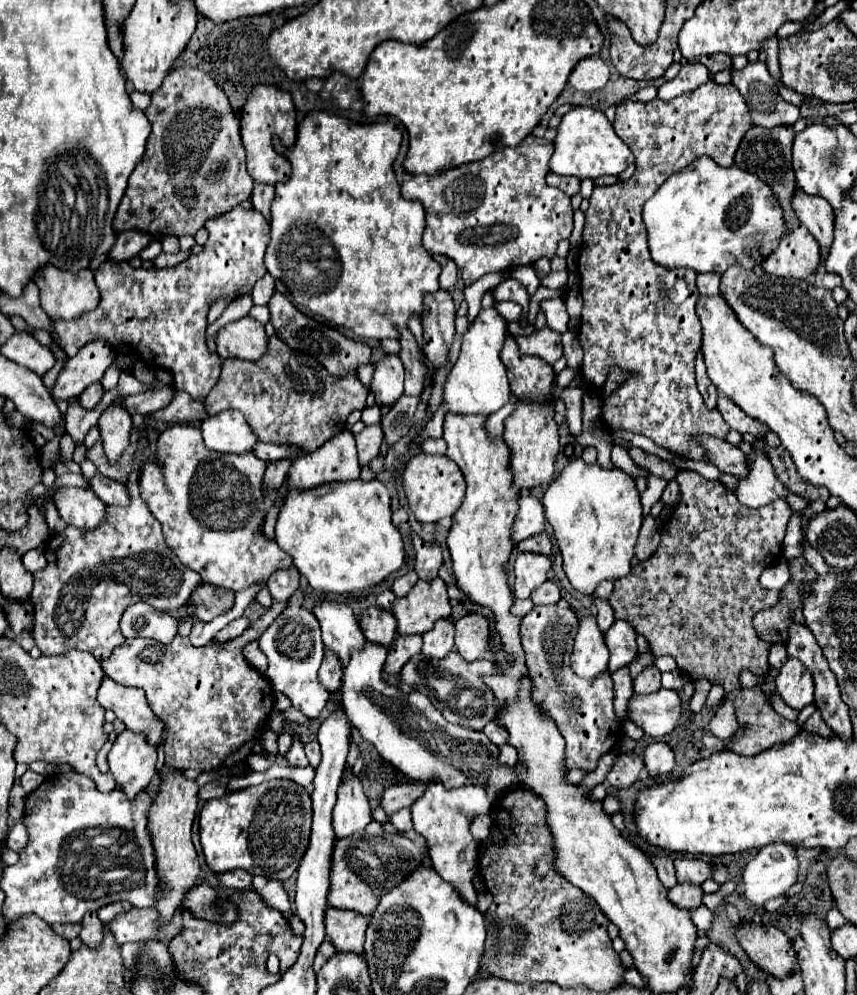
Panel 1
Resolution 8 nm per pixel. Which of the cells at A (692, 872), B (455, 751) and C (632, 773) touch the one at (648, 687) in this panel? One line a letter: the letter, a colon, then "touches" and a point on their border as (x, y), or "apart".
A: apart
B: apart
C: apart

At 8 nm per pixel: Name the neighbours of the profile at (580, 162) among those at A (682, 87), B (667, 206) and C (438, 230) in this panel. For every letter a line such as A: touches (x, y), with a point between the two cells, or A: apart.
A: apart
B: apart
C: touches (550, 157)

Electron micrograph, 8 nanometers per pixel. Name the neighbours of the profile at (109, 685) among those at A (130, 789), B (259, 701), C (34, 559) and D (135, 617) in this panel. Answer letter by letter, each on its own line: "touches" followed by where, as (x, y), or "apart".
A: touches (144, 734)
B: touches (144, 696)
C: apart
D: apart

